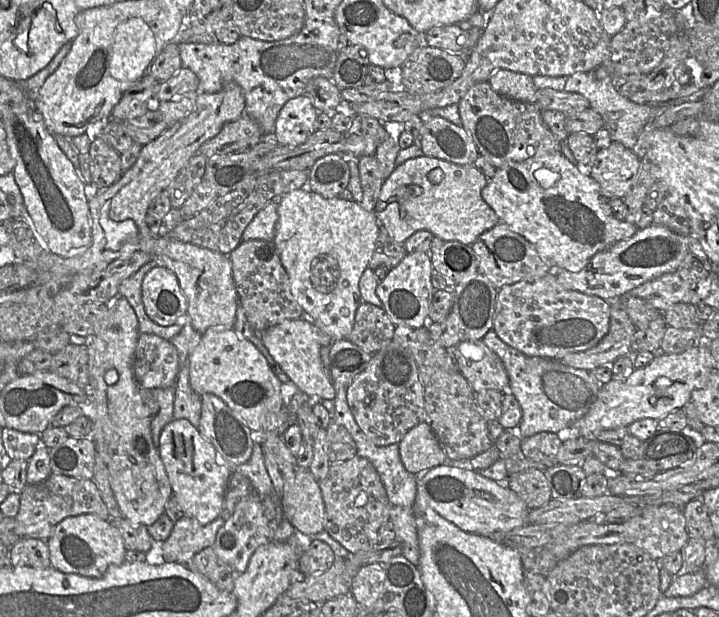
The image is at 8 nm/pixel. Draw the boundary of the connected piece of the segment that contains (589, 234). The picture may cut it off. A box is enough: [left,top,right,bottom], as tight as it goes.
[482,152,638,272]

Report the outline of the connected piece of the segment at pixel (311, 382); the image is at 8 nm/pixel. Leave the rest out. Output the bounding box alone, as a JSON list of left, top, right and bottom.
[260,318,336,400]

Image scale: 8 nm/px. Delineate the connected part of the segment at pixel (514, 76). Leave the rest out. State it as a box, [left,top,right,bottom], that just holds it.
[487,69,537,103]

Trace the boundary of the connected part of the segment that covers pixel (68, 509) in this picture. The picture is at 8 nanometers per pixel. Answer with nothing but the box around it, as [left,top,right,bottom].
[13,472,110,541]

